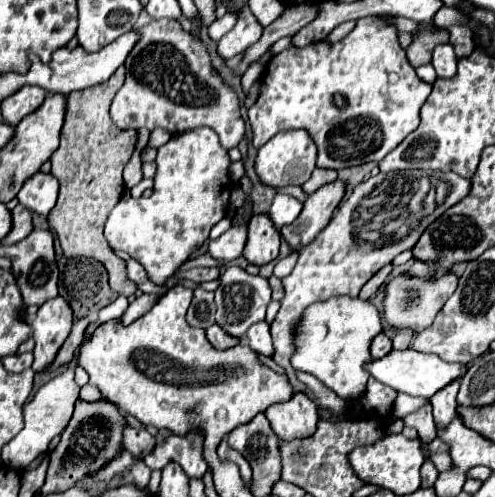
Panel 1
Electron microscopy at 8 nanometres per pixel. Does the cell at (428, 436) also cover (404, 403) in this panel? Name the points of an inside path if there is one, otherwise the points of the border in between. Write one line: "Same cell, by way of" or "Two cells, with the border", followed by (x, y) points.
Two cells, with the border (401, 419), (402, 416), (406, 416), (406, 414), (412, 414), (412, 412), (416, 412), (418, 408), (422, 408), (424, 404), (429, 403)

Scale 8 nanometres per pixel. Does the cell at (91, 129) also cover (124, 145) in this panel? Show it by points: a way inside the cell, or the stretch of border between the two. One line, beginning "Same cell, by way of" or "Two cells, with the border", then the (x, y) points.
Same cell, by way of (108, 139)

